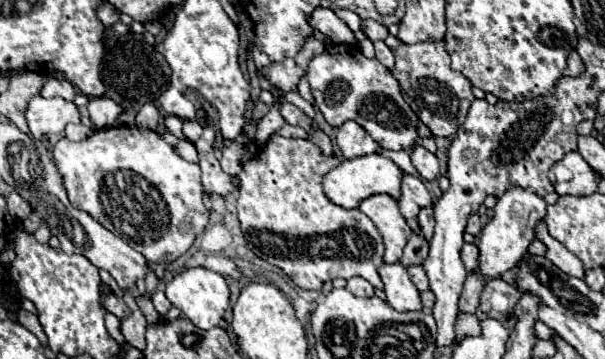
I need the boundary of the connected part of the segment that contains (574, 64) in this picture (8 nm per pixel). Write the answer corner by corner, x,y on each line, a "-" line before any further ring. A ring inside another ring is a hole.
573,49
571,53
569,53
569,57
567,57
567,71
565,71
565,75
571,75
571,77
575,77
575,75
579,75
583,71
583,63
581,63
581,57
577,55
577,51

